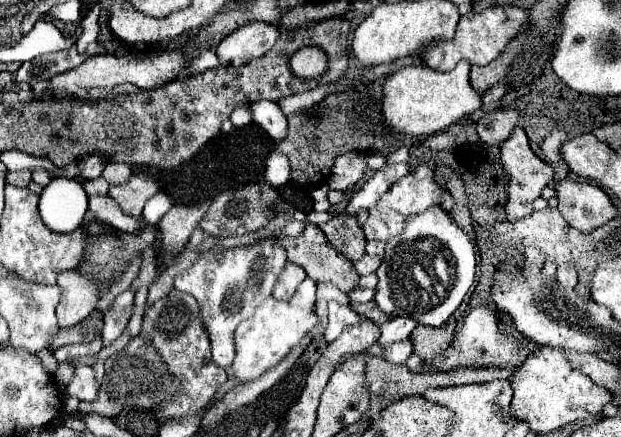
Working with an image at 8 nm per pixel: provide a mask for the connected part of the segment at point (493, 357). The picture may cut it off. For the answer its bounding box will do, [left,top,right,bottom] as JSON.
[432,307,540,371]

